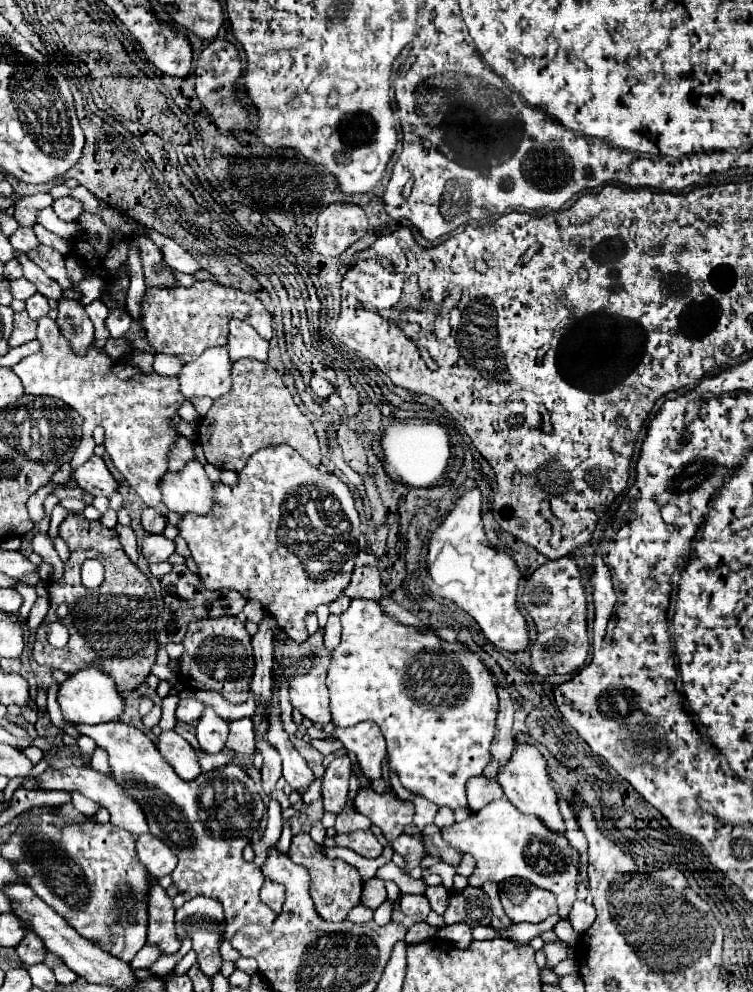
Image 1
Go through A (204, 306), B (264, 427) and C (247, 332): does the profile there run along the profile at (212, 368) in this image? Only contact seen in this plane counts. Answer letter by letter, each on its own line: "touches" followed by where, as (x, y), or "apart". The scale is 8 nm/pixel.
A: touches (203, 351)
B: touches (231, 384)
C: touches (228, 354)

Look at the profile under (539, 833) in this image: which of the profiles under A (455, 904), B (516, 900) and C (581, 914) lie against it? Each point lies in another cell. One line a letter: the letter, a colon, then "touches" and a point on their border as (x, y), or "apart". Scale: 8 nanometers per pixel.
A: touches (474, 886)
B: touches (535, 885)
C: touches (570, 909)

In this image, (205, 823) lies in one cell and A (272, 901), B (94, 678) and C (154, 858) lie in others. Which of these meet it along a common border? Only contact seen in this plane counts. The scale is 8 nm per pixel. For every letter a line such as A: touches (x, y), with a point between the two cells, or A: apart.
A: touches (263, 901)
B: touches (97, 723)
C: touches (169, 846)

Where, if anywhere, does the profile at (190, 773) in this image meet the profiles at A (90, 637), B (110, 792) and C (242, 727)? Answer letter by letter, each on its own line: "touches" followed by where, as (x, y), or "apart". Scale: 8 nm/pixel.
A: apart
B: apart
C: apart

